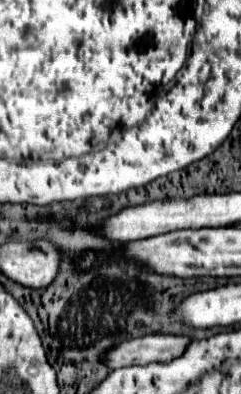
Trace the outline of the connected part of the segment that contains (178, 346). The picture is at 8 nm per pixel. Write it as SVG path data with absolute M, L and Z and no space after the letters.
M145 335L129 339L107 353L105 365L109 369L119 369L127 365L149 365L151 361L167 363L183 355L189 343L191 337L187 335Z

